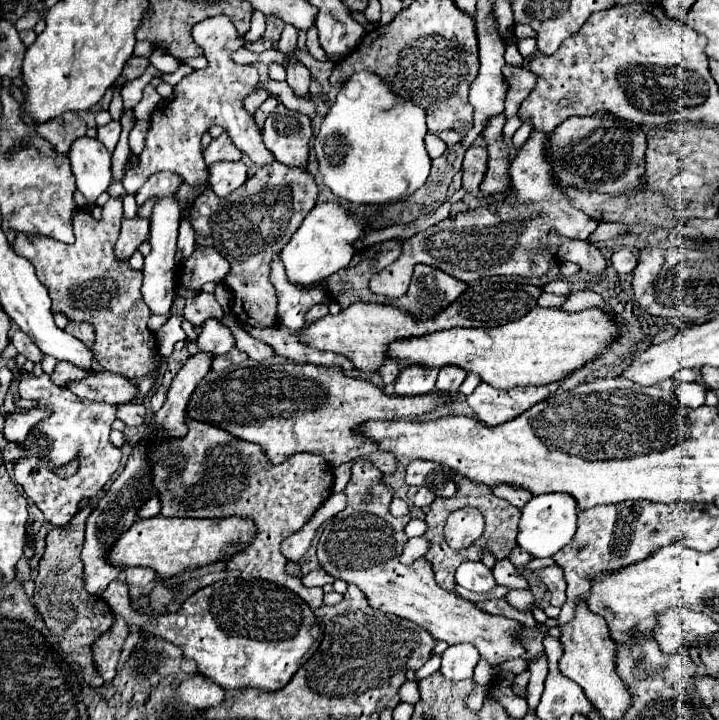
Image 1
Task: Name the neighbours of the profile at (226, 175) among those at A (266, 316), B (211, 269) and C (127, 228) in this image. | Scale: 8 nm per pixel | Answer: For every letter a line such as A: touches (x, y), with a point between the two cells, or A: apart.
A: touches (233, 191)
B: apart
C: apart

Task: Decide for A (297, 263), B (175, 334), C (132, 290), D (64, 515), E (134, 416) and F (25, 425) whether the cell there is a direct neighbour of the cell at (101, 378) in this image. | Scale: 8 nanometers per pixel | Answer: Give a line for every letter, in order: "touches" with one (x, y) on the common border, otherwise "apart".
A: apart
B: apart
C: touches (116, 373)
D: touches (87, 399)
E: touches (125, 402)
F: apart

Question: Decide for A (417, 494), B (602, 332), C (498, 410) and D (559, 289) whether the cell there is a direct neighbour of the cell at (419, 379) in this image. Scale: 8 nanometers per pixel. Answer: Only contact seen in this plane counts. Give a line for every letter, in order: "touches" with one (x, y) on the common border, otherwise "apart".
A: apart
B: touches (422, 366)
C: apart
D: apart

